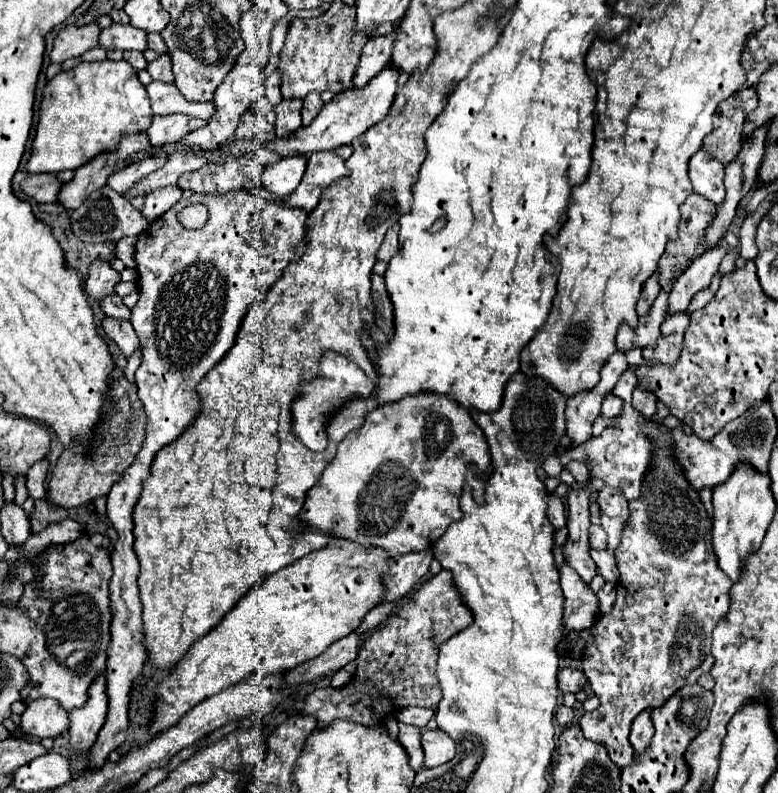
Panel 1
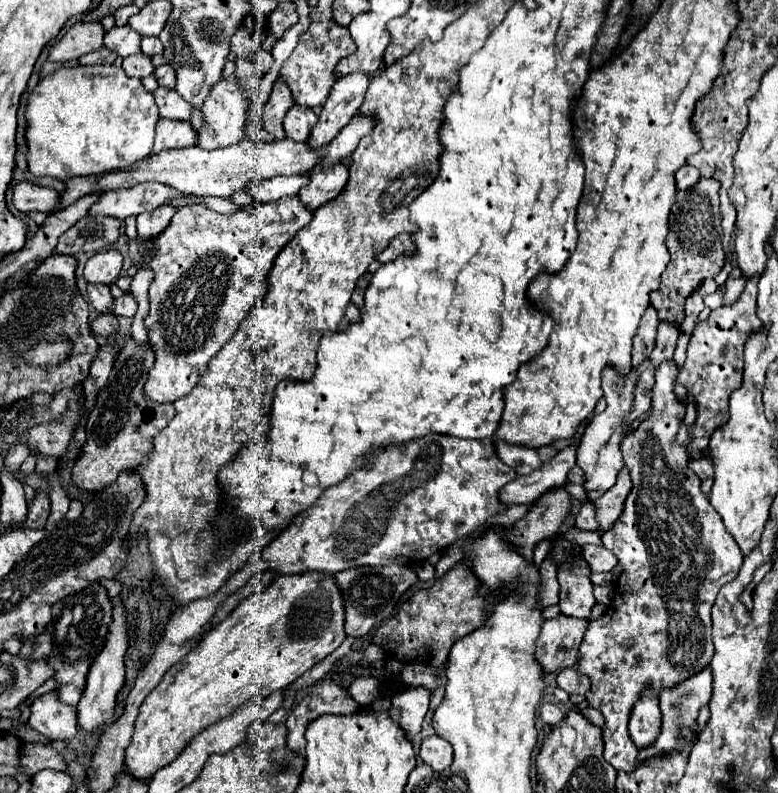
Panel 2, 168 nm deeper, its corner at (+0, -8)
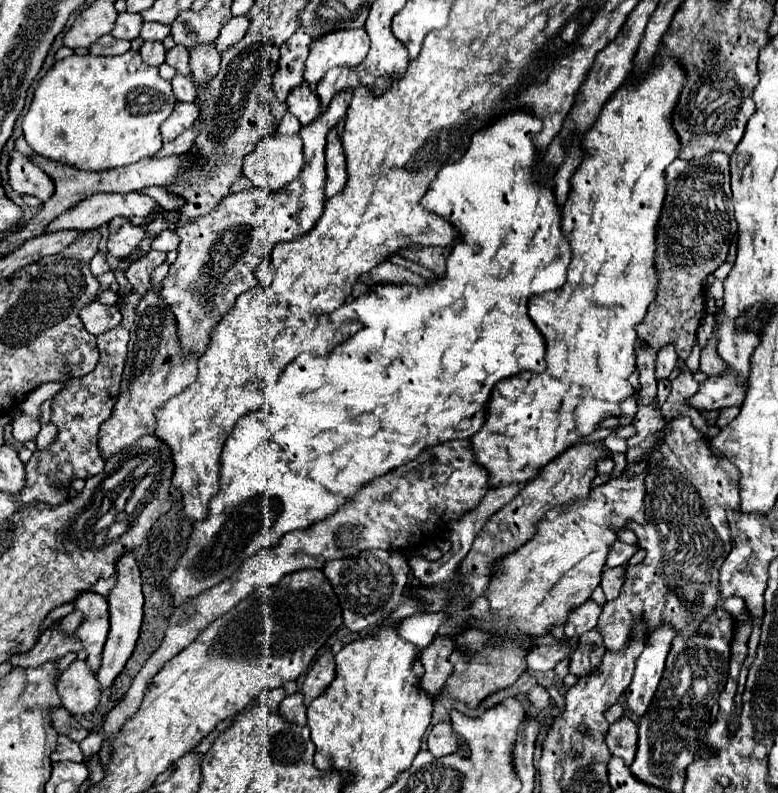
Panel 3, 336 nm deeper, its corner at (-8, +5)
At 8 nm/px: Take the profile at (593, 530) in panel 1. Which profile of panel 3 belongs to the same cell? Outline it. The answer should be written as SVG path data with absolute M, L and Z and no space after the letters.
M615 540L615 542L611 544L611 548L609 548L609 554L607 554L607 566L613 568L613 566L625 564L635 552L637 552L637 546Z

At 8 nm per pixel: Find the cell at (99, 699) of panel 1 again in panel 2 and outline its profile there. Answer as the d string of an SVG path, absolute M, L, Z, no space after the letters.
M113 597L113 621L109 625L109 633L105 639L105 647L101 649L101 653L95 657L89 673L87 673L87 687L85 693L81 695L81 701L77 703L77 711L79 711L79 727L93 731L97 729L101 723L107 723L113 717L115 711L115 699L119 689L125 683L125 651L129 647L129 643L125 641L125 613L121 613L121 597Z

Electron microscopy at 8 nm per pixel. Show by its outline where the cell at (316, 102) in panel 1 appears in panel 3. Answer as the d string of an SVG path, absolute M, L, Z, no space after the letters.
M301 84L301 86L293 88L293 92L287 98L287 106L289 106L289 112L303 126L307 126L309 122L313 122L319 116L319 112L321 112L321 100L319 100L319 96L307 84Z

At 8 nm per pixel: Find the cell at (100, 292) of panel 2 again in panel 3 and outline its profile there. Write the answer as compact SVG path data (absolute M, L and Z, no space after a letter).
M95 254L95 256L93 256L93 260L91 260L91 272L93 272L93 276L105 274L105 272L109 272L109 270L111 270L111 268L109 268L109 264L107 264L105 256Z

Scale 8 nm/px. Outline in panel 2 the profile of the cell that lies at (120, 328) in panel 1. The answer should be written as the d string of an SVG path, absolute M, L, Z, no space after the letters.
M99 315L93 323L91 323L91 331L95 333L95 335L101 335L101 337L111 337L111 335L115 335L117 333L117 327L119 327L119 323L117 323L117 317L115 315Z

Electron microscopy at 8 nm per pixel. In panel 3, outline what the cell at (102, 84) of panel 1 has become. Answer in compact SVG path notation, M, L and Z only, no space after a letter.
M125 52L121 56L69 56L59 62L39 80L33 102L23 116L23 136L27 144L41 156L75 164L77 168L109 170L155 156L161 150L159 124L173 112L175 96L171 82L159 76L155 66L141 60L139 52Z

